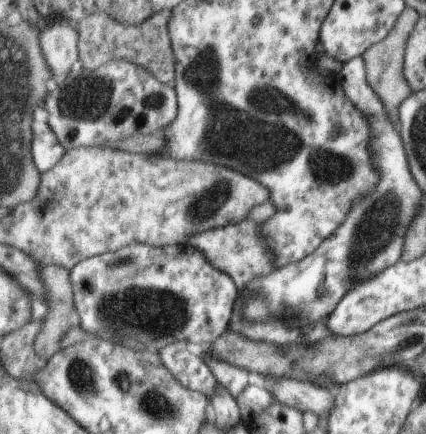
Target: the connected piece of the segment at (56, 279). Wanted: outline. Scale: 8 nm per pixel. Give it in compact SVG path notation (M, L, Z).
M46 266L42 268L42 278L48 288L48 296L42 300L46 302L48 314L44 318L36 348L40 357L51 361L65 352L62 342L77 325L73 322L75 295L68 268Z

